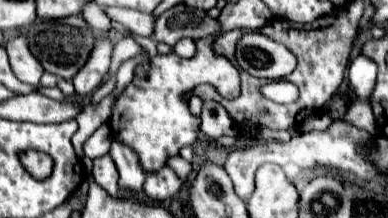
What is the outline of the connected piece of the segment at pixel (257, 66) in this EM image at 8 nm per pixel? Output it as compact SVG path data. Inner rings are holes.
M245 35L237 45L239 67L255 77L283 79L295 69L295 55L281 43L271 41L265 35ZM255 55L255 63L251 63Z

